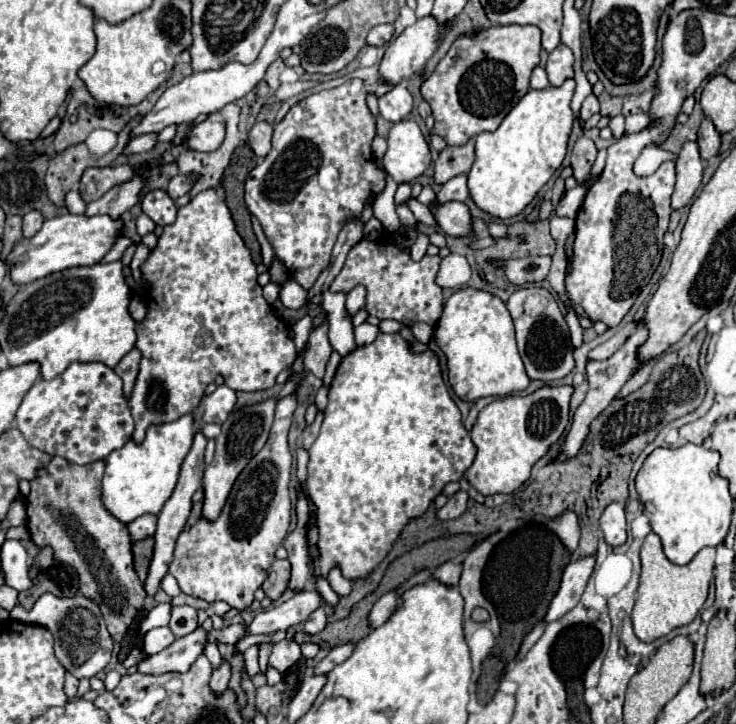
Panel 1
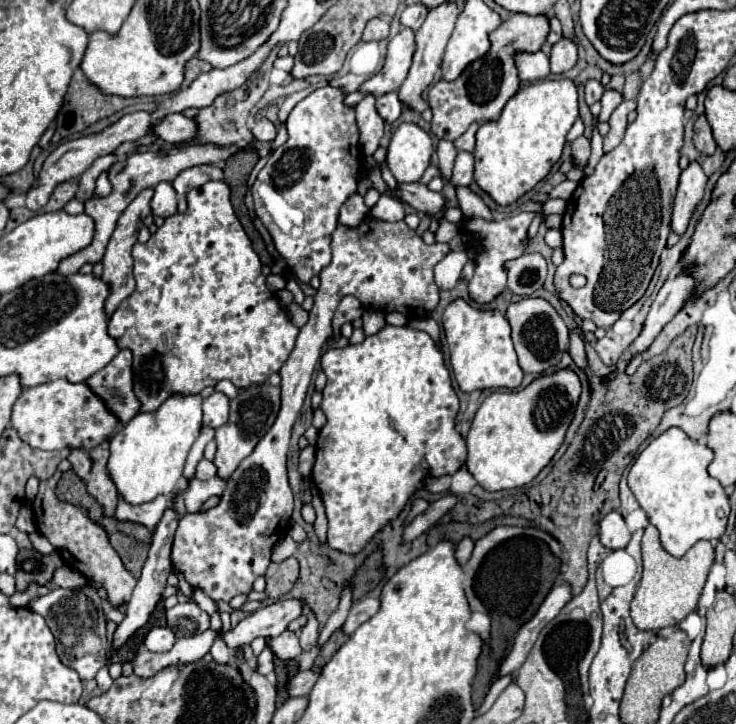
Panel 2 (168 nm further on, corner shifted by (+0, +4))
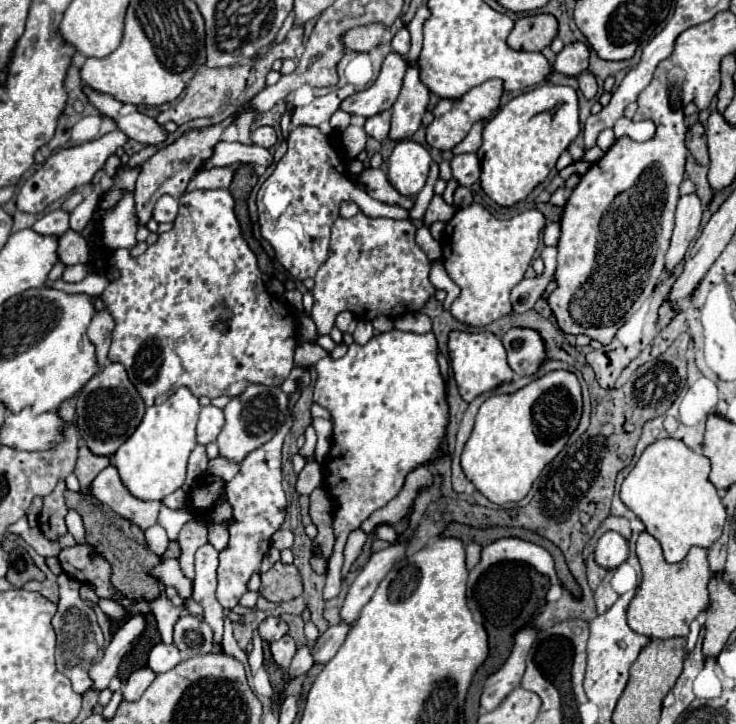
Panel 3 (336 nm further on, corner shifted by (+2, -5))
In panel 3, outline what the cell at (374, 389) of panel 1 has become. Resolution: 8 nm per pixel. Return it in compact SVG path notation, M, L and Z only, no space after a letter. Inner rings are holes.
M392 329L388 333L376 333L366 345L352 343L348 353L342 359L320 359L314 369L318 373L318 381L314 385L314 403L326 407L332 413L334 425L334 441L328 457L322 463L324 469L324 487L332 501L336 503L334 511L334 535L336 545L328 563L328 575L324 585L324 599L332 599L342 590L342 563L344 563L344 543L348 533L358 529L360 523L376 509L384 507L392 497L398 495L404 485L406 475L424 465L426 461L440 455L440 441L446 433L448 423L448 403L446 403L446 387L438 369L438 343L434 333L404 333Z

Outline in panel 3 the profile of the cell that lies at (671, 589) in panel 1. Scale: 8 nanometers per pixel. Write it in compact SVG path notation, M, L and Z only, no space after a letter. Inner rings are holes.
M640 533L638 541L636 541L636 553L638 553L638 559L640 559L640 565L642 565L642 583L640 583L640 589L638 589L636 597L632 599L632 603L628 607L628 625L636 633L642 633L642 635L648 635L648 637L658 637L658 639L686 637L690 633L690 623L708 607L710 602L708 587L706 587L710 581L706 549L692 547L684 561L670 565L662 557L660 543L650 533Z

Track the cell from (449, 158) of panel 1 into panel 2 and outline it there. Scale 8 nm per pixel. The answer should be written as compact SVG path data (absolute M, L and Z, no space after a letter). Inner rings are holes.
M472 124L460 138L454 140L454 146L456 146L458 152L462 152L462 150L464 150L464 152L474 152L474 134L476 134L478 126L480 126L480 124Z

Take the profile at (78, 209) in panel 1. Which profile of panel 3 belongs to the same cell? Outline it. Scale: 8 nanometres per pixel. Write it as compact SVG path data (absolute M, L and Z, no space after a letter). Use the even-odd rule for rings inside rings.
M72 229L66 231L58 239L58 249L56 249L58 261L64 265L76 265L76 263L86 263L90 259L88 255L88 243L82 235L74 233Z

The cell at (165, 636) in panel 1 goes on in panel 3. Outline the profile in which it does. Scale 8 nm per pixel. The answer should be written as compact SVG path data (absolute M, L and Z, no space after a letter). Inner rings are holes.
M158 643L148 657L148 667L154 673L166 673L170 669L174 669L180 663L180 653L176 649L176 645L166 645L166 643Z

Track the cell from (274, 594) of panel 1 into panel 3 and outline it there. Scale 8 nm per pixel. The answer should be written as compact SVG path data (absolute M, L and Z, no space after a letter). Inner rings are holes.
M282 561L274 563L270 571L262 575L260 595L268 601L290 601L302 595L302 577L294 565L284 565Z

